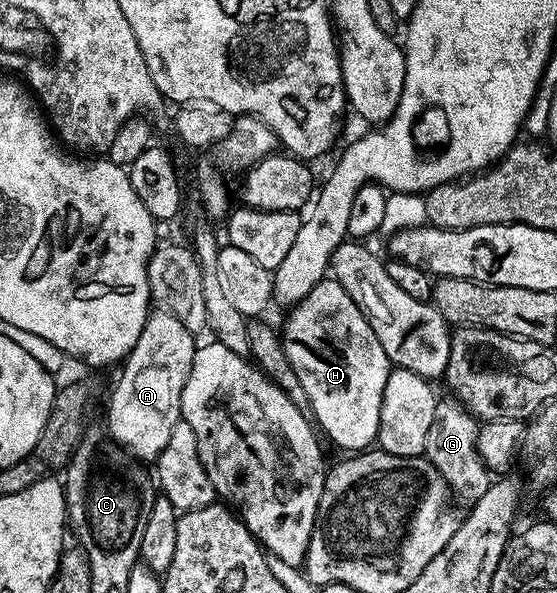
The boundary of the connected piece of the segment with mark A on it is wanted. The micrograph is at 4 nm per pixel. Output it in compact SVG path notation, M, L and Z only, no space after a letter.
M164 310L150 311L147 322L143 326L143 334L135 342L135 346L125 357L120 365L121 377L109 396L109 432L113 435L112 443L120 446L130 457L138 456L138 461L153 462L167 446L171 438L171 430L175 430L175 422L181 418L181 399L183 398L183 386L187 386L187 378L191 374L191 362L195 362L199 344L194 333L179 322L169 312Z

